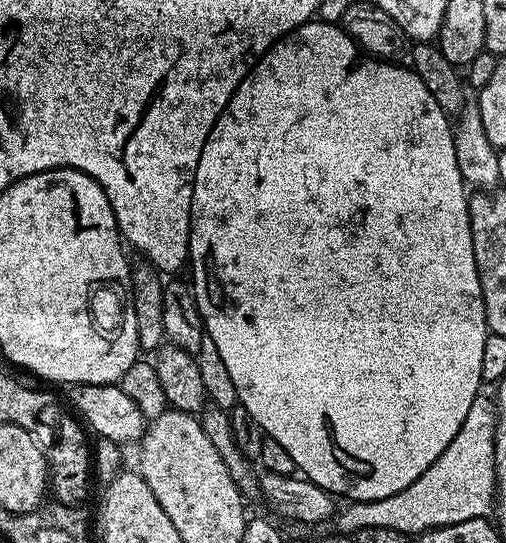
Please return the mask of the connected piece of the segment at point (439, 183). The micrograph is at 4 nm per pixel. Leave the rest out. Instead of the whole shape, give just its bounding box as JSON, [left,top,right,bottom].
[189,18,488,501]

